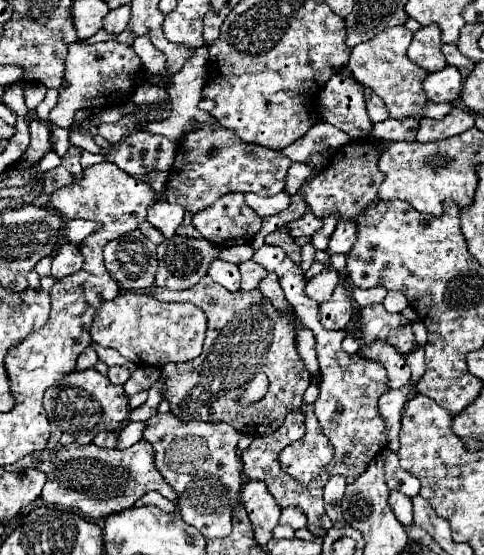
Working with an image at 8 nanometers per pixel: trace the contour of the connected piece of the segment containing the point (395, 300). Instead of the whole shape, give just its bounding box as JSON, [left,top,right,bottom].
[383,292,409,312]

